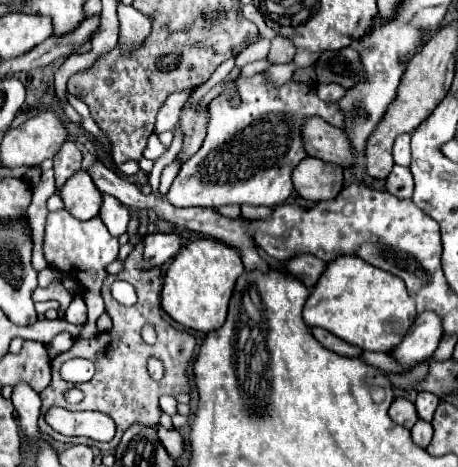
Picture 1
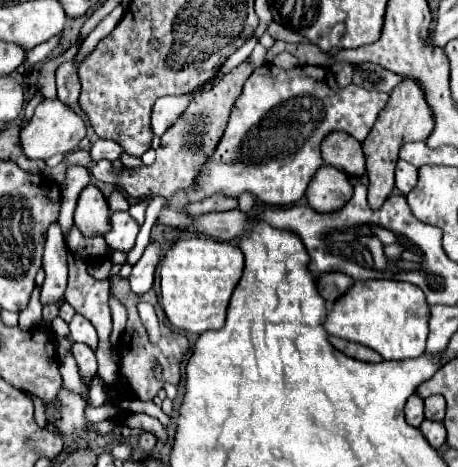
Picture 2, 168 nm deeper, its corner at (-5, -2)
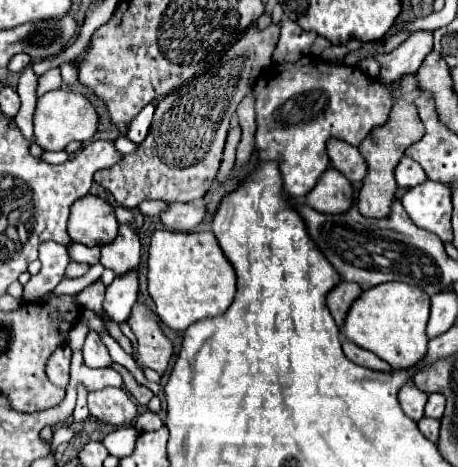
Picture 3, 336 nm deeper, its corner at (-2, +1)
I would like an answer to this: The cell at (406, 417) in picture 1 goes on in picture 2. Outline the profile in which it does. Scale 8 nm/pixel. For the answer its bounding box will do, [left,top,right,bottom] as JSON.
[405,394,425,428]

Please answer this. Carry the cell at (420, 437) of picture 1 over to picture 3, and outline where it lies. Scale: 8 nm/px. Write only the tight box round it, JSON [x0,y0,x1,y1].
[418,417,440,441]

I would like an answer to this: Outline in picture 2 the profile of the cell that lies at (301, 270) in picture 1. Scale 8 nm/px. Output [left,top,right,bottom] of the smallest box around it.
[317,272,353,302]

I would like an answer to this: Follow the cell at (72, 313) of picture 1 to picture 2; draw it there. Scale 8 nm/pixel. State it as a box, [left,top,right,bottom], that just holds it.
[69,314,97,350]

